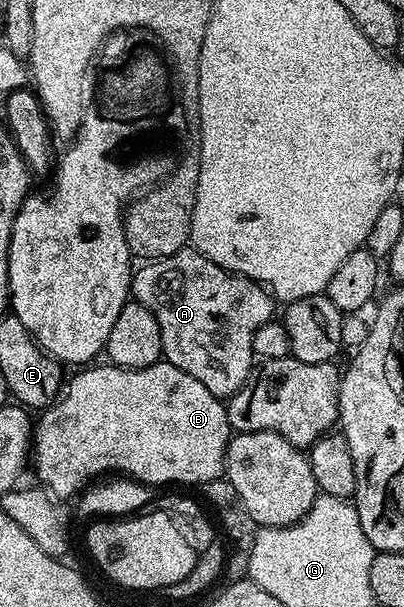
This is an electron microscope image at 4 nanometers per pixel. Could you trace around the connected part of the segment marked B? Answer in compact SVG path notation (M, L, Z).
M165 361L153 363L144 369L128 369L113 365L94 366L98 365L90 365L79 370L82 372L72 376L70 384L68 384L68 379L58 398L41 412L42 420L39 423L37 420L33 424L32 471L34 467L35 473L38 474L39 481L37 480L37 482L50 495L65 501L64 499L68 498L69 495L77 496L91 481L97 480L99 477L109 476L111 473L121 473L123 476L147 485L155 485L154 483L197 483L197 485L203 485L223 474L226 465L226 447L232 438L232 428L226 416L226 403L219 396L208 393L208 389L204 389L204 385L200 385L200 381L196 381L196 377L184 373L184 369L176 369L176 365Z

